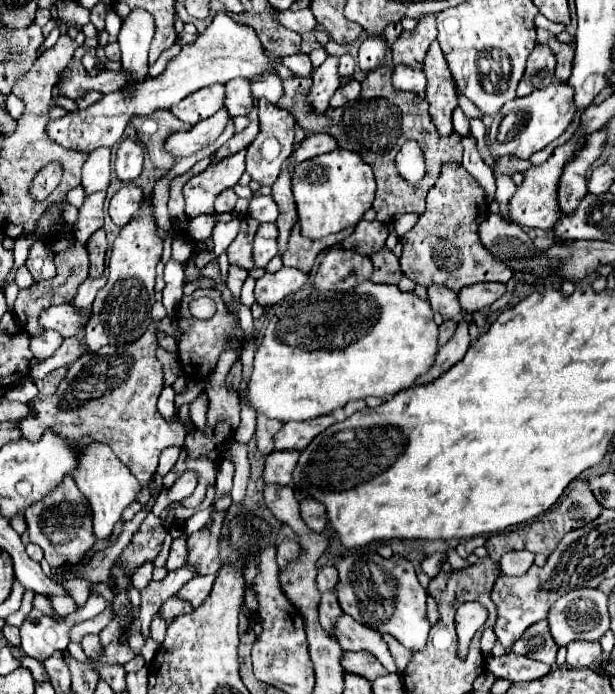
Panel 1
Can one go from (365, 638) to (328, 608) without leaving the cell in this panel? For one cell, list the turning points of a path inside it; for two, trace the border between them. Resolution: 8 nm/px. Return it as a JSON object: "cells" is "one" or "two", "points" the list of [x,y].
{"cells":"two","points":[[336,639],[334,634],[334,628],[336,627],[337,621],[344,614]]}

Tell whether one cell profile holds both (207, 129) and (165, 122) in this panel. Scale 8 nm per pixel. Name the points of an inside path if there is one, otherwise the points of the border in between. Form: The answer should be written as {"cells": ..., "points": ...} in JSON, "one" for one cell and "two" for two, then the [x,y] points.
{"cells":"two","points":[[176,160],[176,156],[167,151],[165,147],[167,139],[175,133],[188,131],[192,126]]}

